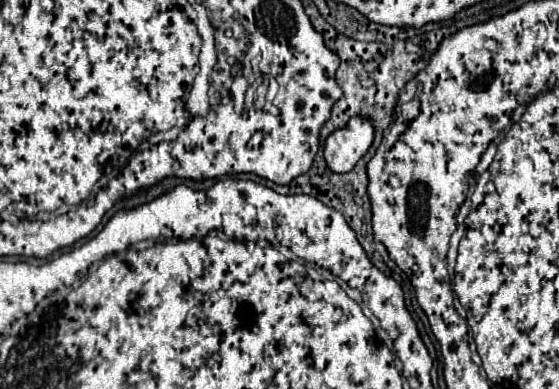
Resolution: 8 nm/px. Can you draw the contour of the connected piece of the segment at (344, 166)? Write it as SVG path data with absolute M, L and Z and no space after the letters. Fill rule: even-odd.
M353 117L345 129L331 133L325 143L325 161L333 173L349 173L373 143L373 127Z

